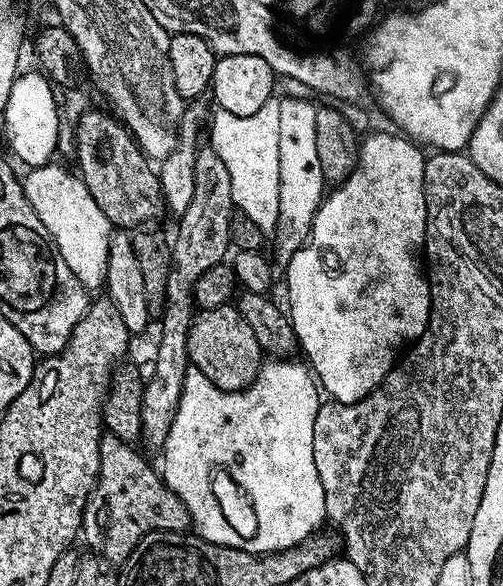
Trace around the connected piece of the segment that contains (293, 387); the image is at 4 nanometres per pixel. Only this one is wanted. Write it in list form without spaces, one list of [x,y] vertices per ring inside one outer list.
[[[295,358],[268,359],[262,365],[256,380],[239,392],[222,392],[196,367],[188,367],[179,409],[175,415],[173,426],[169,430],[169,438],[161,449],[161,455],[167,459],[167,465],[161,468],[161,475],[168,486],[177,494],[177,498],[181,498],[181,502],[185,502],[191,515],[194,531],[198,535],[214,544],[224,544],[230,548],[240,548],[246,552],[266,552],[278,549],[280,546],[299,544],[317,531],[322,525],[319,523],[324,523],[327,520],[325,490],[321,486],[321,478],[317,474],[317,462],[313,462],[313,422],[317,422],[317,410],[320,403],[321,389],[310,367],[303,362],[298,364]]]

